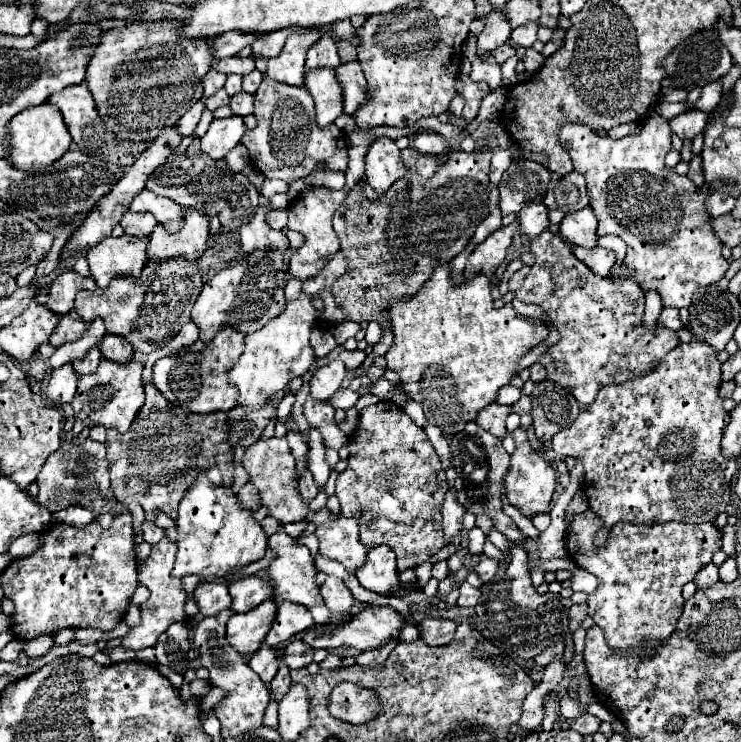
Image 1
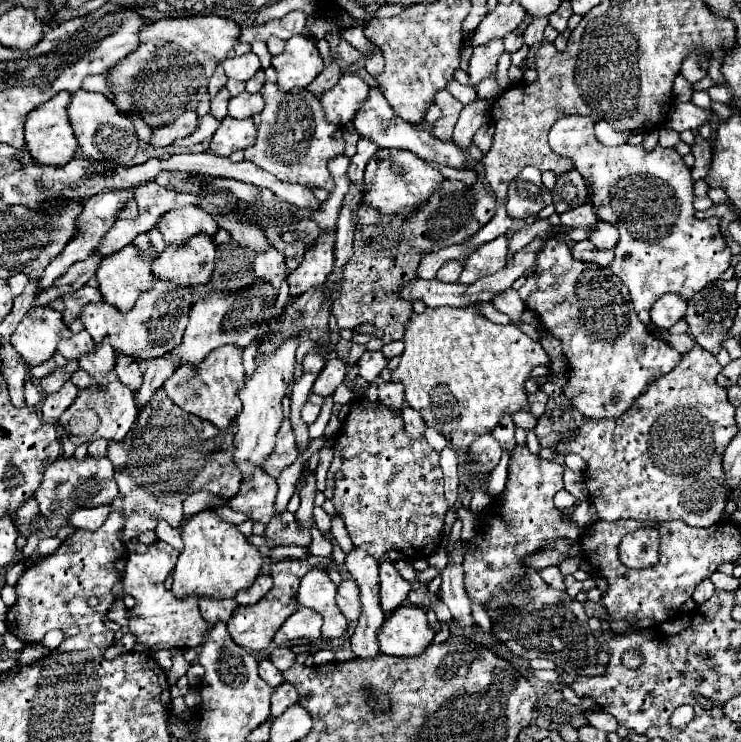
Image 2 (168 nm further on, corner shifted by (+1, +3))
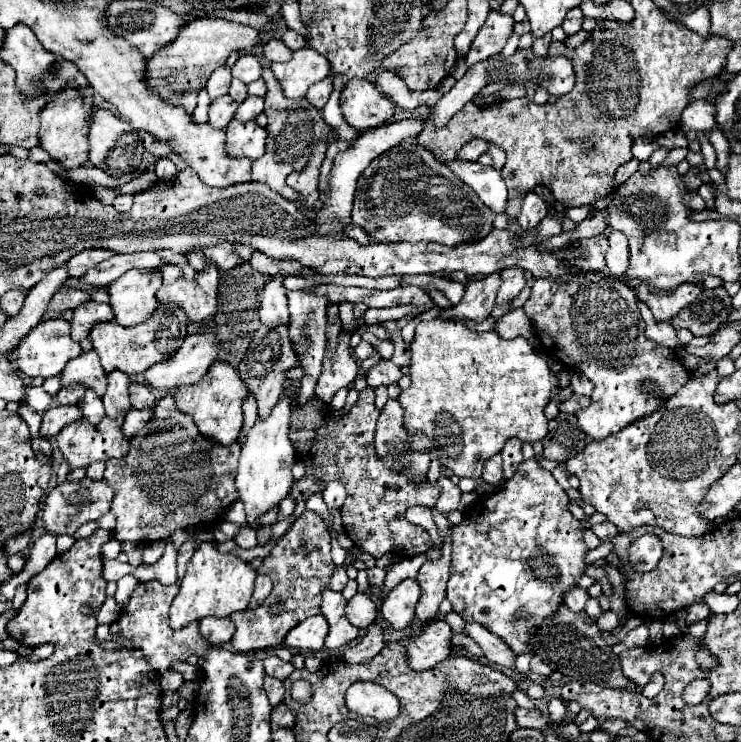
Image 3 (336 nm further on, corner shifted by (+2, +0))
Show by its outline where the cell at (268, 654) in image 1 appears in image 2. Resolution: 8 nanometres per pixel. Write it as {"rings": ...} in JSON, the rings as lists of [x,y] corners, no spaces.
{"rings":[[[270,659],[260,661],[258,667],[260,667],[260,677],[262,677],[270,687],[278,687],[278,685],[284,681],[284,679],[282,679],[282,673],[272,665]]]}

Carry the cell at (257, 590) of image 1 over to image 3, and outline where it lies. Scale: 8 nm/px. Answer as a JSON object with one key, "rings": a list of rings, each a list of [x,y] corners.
{"rings":[[[257,576],[255,580],[255,592],[253,592],[253,598],[249,602],[249,608],[257,608],[271,592],[271,578],[269,576]]]}

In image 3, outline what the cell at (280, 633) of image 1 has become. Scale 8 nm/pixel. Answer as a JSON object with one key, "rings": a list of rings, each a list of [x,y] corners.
{"rings":[[[311,616],[303,622],[299,622],[295,628],[291,628],[285,636],[285,644],[289,648],[299,648],[299,650],[321,650],[323,640],[329,632],[327,620],[323,616]]]}

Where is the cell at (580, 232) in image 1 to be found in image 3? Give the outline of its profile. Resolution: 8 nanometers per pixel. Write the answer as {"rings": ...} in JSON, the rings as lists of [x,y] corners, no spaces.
{"rings":[[[611,232],[607,234],[609,240],[609,250],[605,254],[607,260],[607,270],[611,276],[623,276],[627,270],[627,260],[629,260],[629,248],[627,248],[627,238],[621,232]]]}

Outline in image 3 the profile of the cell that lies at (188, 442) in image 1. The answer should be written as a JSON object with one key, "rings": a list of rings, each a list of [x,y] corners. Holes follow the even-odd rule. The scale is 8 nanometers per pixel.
{"rings":[[[171,394],[163,396],[157,402],[153,418],[145,424],[143,430],[139,430],[137,436],[131,438],[129,454],[123,458],[107,460],[105,480],[115,490],[115,496],[111,502],[111,512],[117,518],[115,538],[119,542],[165,540],[169,534],[173,534],[179,528],[187,528],[199,522],[221,518],[221,514],[235,500],[239,500],[239,492],[235,488],[237,458],[239,458],[239,442],[233,442],[229,446],[211,444],[211,438],[205,438],[203,434],[199,434],[199,430],[191,422],[191,416],[183,414],[175,406],[173,396]],[[161,418],[177,418],[177,420],[167,424],[167,422],[159,422]]]}

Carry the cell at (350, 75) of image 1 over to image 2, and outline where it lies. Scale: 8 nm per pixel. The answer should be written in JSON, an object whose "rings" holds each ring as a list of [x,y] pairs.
{"rings":[[[370,89],[370,95],[364,103],[364,107],[358,111],[356,119],[352,121],[354,127],[358,129],[358,133],[366,139],[370,139],[372,143],[376,143],[378,147],[394,147],[394,149],[408,149],[412,153],[416,153],[420,159],[428,159],[432,163],[438,165],[446,165],[446,167],[454,167],[454,169],[466,169],[468,167],[468,159],[464,155],[464,151],[460,151],[460,147],[456,147],[450,141],[440,141],[436,139],[432,133],[428,133],[422,125],[412,125],[412,123],[402,123],[400,117],[394,115],[390,103],[386,101],[386,97],[378,91],[378,89]]]}

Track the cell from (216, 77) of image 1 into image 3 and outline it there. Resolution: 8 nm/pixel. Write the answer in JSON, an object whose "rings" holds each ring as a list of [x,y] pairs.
{"rings":[[[219,66],[213,70],[211,78],[207,80],[207,92],[211,96],[211,100],[223,96],[229,92],[229,82],[231,82],[231,70],[227,66]]]}

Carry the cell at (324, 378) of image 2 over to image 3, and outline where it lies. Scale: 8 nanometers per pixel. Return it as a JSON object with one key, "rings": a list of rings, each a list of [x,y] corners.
{"rings":[[[343,332],[339,348],[335,352],[327,352],[323,358],[323,372],[319,376],[315,396],[329,404],[339,388],[349,386],[355,380],[357,372],[359,368],[349,352],[349,334]]]}

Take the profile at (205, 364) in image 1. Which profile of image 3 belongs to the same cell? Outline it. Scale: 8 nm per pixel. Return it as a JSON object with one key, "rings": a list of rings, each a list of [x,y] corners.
{"rings":[[[213,362],[207,376],[191,386],[179,386],[175,390],[175,402],[177,408],[189,416],[193,416],[199,432],[203,436],[209,436],[217,442],[231,444],[237,440],[241,426],[243,426],[243,412],[241,406],[247,398],[247,386],[239,378],[239,372],[229,362]]]}

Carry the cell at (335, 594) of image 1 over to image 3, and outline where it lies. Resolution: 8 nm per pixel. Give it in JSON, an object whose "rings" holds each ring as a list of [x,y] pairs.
{"rings":[[[357,592],[345,606],[345,614],[349,622],[357,628],[367,628],[377,618],[377,604],[371,600],[369,594]]]}

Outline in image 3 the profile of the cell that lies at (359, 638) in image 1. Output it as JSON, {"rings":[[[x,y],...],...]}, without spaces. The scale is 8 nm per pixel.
{"rings":[[[427,622],[427,626],[413,630],[403,638],[407,650],[407,664],[413,670],[429,670],[451,654],[451,628],[441,622]]]}

